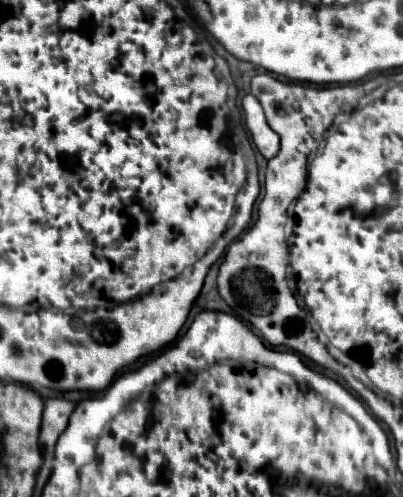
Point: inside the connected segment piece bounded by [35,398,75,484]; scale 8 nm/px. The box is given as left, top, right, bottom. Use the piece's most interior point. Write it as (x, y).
(57, 412)

